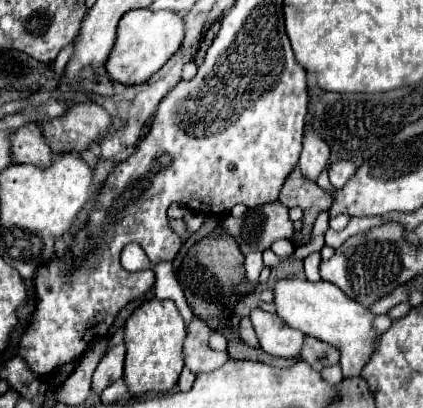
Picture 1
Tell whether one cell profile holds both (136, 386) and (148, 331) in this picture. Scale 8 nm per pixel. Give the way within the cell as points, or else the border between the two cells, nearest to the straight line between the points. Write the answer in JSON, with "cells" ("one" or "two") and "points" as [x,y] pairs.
{"cells":"one","points":[[134,379]]}

